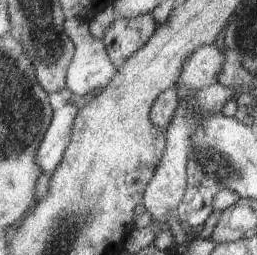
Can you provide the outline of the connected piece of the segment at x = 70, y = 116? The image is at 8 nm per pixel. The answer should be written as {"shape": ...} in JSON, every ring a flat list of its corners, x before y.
{"shape":[[68,102,54,111,51,126,47,129,45,139,38,150,39,168,43,168,43,172,53,174,55,168,61,164,63,154,72,138,72,122,78,110,71,102]]}

